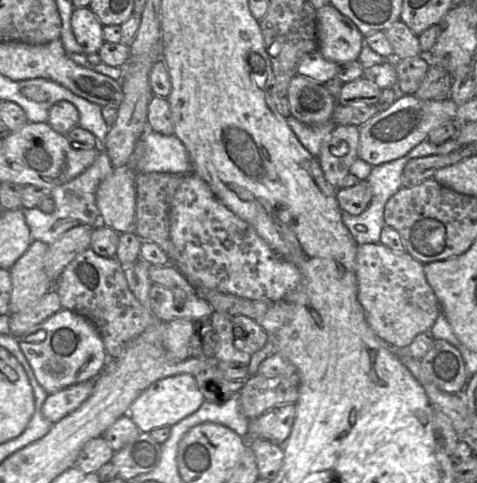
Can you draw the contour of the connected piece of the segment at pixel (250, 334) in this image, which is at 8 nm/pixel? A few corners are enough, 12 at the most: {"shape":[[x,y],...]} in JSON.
{"shape":[[253,319],[232,320],[237,349],[252,355],[269,341]]}

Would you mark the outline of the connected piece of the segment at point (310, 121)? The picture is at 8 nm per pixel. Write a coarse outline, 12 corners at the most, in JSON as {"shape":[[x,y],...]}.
{"shape":[[300,74],[287,97],[309,126],[331,121],[338,105],[324,84]]}

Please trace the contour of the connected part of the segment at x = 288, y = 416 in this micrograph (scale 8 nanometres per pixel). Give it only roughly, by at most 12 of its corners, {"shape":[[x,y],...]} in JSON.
{"shape":[[295,404],[265,412],[249,424],[250,435],[282,446],[291,433]]}

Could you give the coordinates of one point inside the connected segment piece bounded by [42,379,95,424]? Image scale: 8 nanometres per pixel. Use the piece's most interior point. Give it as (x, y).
(58, 405)

